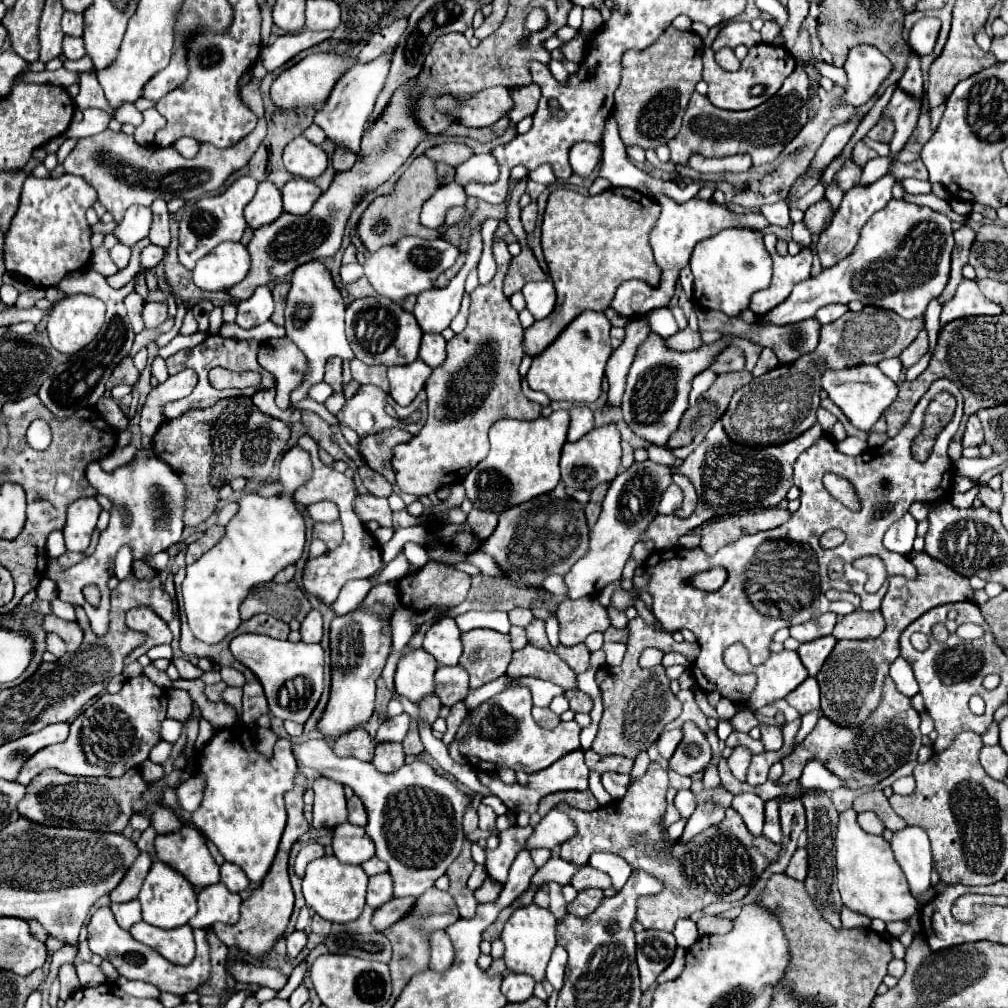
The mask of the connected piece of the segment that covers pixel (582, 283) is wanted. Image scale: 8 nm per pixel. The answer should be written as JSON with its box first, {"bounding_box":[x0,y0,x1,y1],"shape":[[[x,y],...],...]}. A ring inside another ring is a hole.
{"bounding_box":[524,189,660,357],"shape":[[[556,189],[550,193],[544,223],[542,223],[542,251],[548,263],[550,277],[556,287],[556,309],[550,317],[544,321],[534,321],[532,327],[524,331],[524,351],[530,357],[540,355],[560,333],[568,327],[582,311],[606,311],[610,307],[610,301],[618,289],[620,283],[628,279],[642,279],[650,285],[656,285],[660,281],[660,267],[654,261],[650,243],[648,243],[648,229],[656,223],[660,215],[660,205],[638,193],[636,189],[606,189],[600,195],[580,195],[570,189]]]}

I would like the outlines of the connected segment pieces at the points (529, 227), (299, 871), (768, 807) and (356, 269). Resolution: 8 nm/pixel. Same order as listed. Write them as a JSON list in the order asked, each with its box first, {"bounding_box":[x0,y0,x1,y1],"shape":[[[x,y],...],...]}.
[{"bounding_box":[522,201,538,233],"shape":[[[534,201],[522,209],[522,223],[524,223],[526,233],[532,233],[532,231],[534,231],[536,215],[538,215],[538,207],[536,207],[536,203],[534,203]]]},{"bounding_box":[294,843,324,877],"shape":[[[308,843],[306,847],[302,847],[302,851],[298,853],[296,857],[296,863],[294,863],[294,871],[298,877],[304,877],[304,871],[306,871],[306,865],[314,859],[320,859],[324,857],[324,847],[320,843]]]},{"bounding_box":[763,799,783,843],"shape":[[[770,799],[765,803],[765,823],[763,828],[763,835],[775,843],[781,843],[783,834],[781,831],[780,817],[779,817],[778,799]]]},{"bounding_box":[340,263,362,283],"shape":[[[360,263],[342,265],[340,277],[342,277],[342,283],[354,283],[358,277],[362,277],[362,265]]]}]

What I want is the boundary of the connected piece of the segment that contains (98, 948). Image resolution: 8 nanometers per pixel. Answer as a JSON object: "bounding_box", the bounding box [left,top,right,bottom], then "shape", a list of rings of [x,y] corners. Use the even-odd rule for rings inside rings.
{"bounding_box":[88,907,210,997],"shape":[[[100,907],[88,923],[88,945],[90,945],[92,953],[110,961],[122,977],[152,983],[164,993],[172,993],[172,995],[182,997],[190,991],[196,991],[210,977],[210,947],[208,947],[204,929],[196,929],[196,957],[194,957],[194,961],[190,965],[174,965],[174,963],[164,959],[160,953],[156,953],[154,949],[136,941],[128,931],[120,929],[110,907]]]}

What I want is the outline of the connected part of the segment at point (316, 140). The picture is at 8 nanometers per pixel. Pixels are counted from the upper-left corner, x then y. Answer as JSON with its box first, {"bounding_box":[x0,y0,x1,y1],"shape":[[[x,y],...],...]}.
{"bounding_box":[304,125,326,145],"shape":[[[310,125],[306,131],[304,131],[304,137],[314,143],[314,145],[322,145],[324,139],[326,139],[326,133],[318,127],[318,125]]]}

